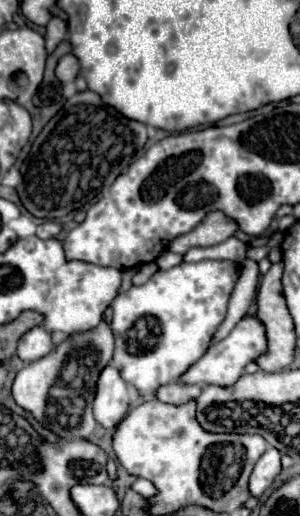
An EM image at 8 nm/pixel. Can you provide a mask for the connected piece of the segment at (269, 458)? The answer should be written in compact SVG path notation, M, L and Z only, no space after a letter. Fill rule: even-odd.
M273 446L265 450L265 454L259 458L259 462L253 468L253 474L249 478L249 490L251 496L261 496L281 474L281 452Z

